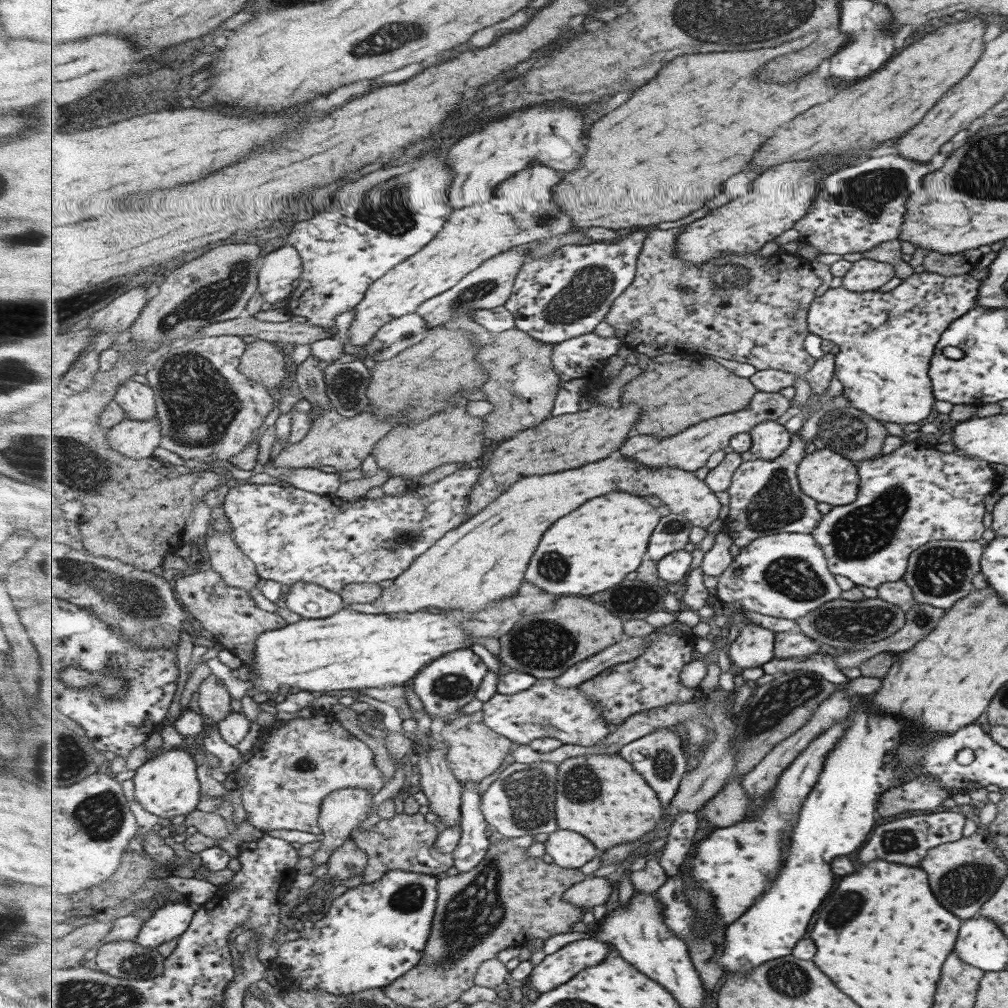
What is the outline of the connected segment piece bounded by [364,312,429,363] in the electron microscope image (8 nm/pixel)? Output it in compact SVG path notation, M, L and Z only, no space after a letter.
M418 312L407 314L382 328L364 353L377 363L391 360L403 350L422 342L428 336L428 330L425 318Z

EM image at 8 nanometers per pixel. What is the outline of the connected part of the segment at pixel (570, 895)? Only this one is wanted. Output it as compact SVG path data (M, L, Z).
M589 877L584 882L571 886L563 894L563 901L591 909L593 906L601 906L609 902L613 892L615 892L615 882L611 882L609 878Z

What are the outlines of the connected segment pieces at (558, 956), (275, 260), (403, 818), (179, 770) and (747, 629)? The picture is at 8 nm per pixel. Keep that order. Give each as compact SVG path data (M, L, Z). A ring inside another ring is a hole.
M596 938L571 942L545 956L527 978L527 988L535 989L538 995L548 993L571 981L582 970L601 964L611 950L613 947Z
M287 243L265 255L259 270L258 292L272 305L277 300L287 300L295 290L304 264L297 248Z
M400 814L390 820L381 820L369 832L353 830L350 841L365 850L369 856L366 872L361 883L371 883L380 880L391 870L405 870L413 873L438 875L455 867L454 856L443 853L436 848L442 826L439 823L425 822L423 814Z
M181 748L164 750L155 758L147 760L137 768L133 776L136 802L160 818L172 819L175 816L188 818L201 803L201 781L197 770L200 765L200 757L196 753Z
M747 621L741 634L727 648L733 664L743 668L762 668L776 658L776 631Z

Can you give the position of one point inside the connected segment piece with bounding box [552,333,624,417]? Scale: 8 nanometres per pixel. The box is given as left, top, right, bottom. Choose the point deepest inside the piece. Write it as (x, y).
(580, 361)

